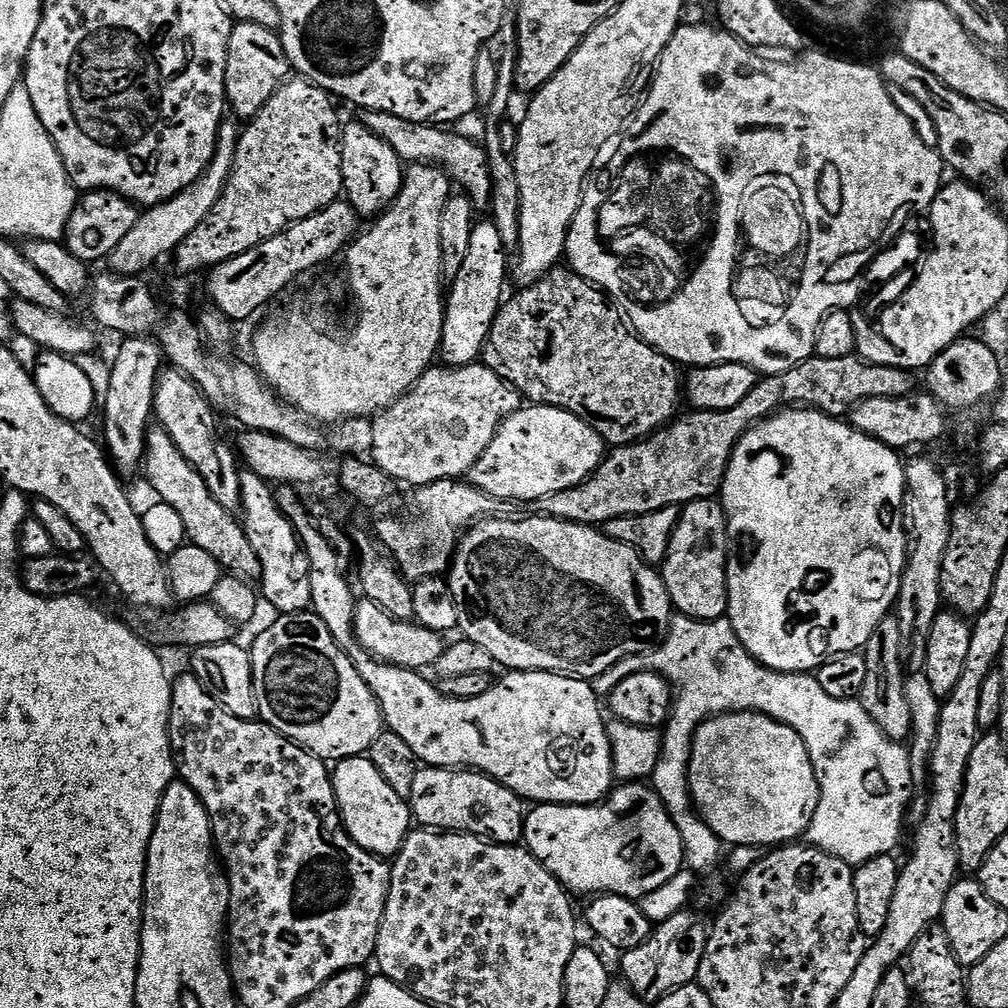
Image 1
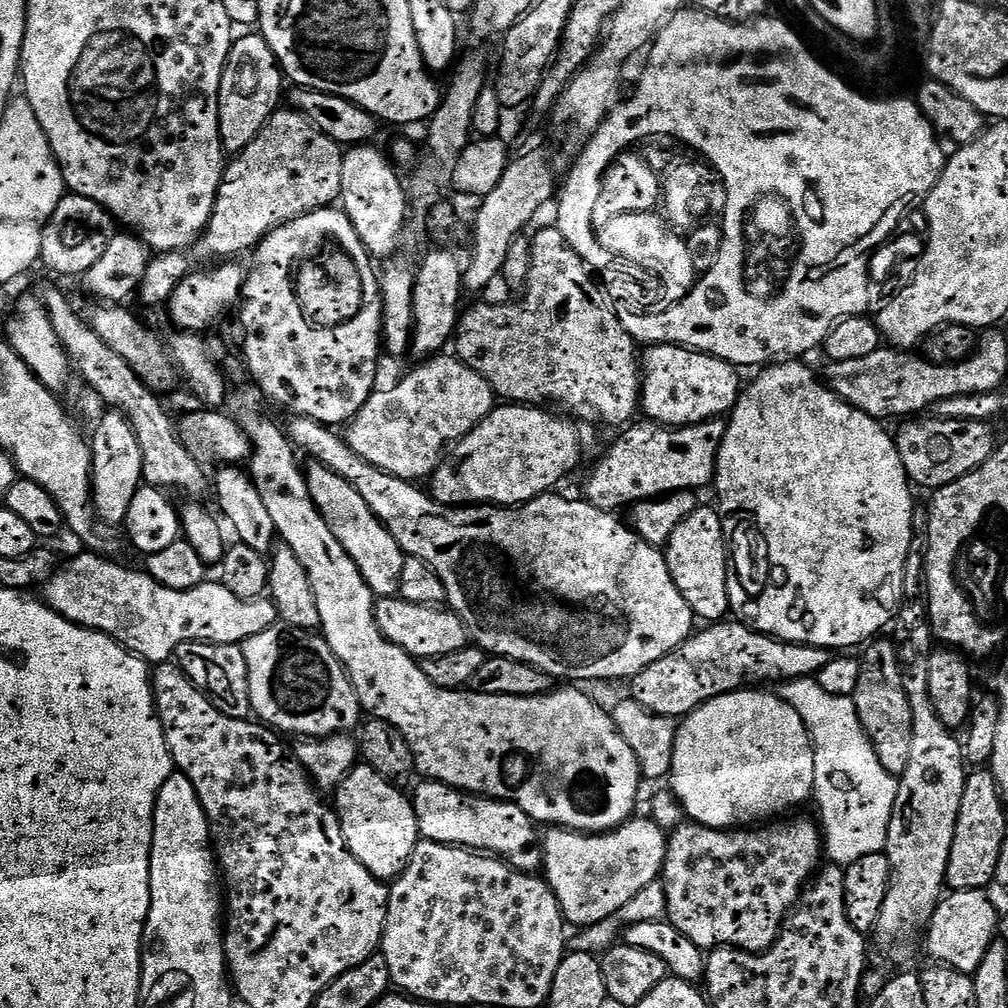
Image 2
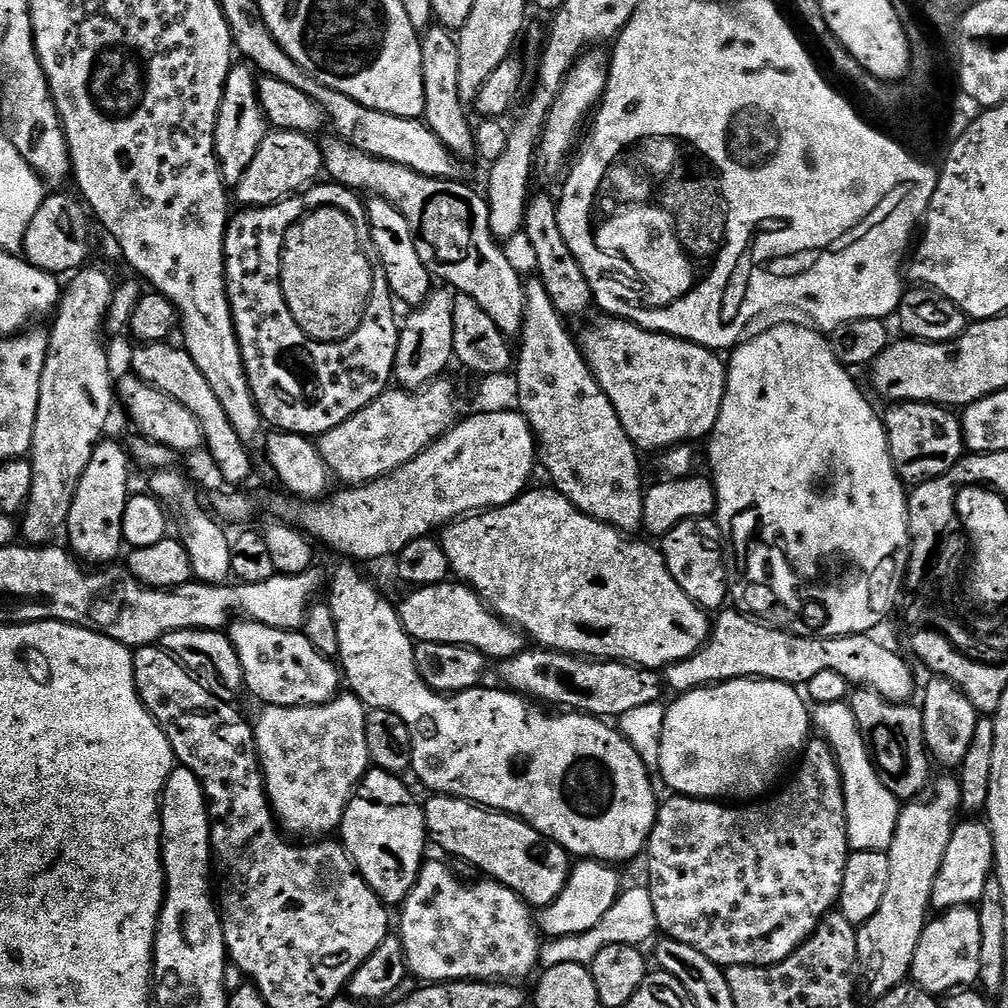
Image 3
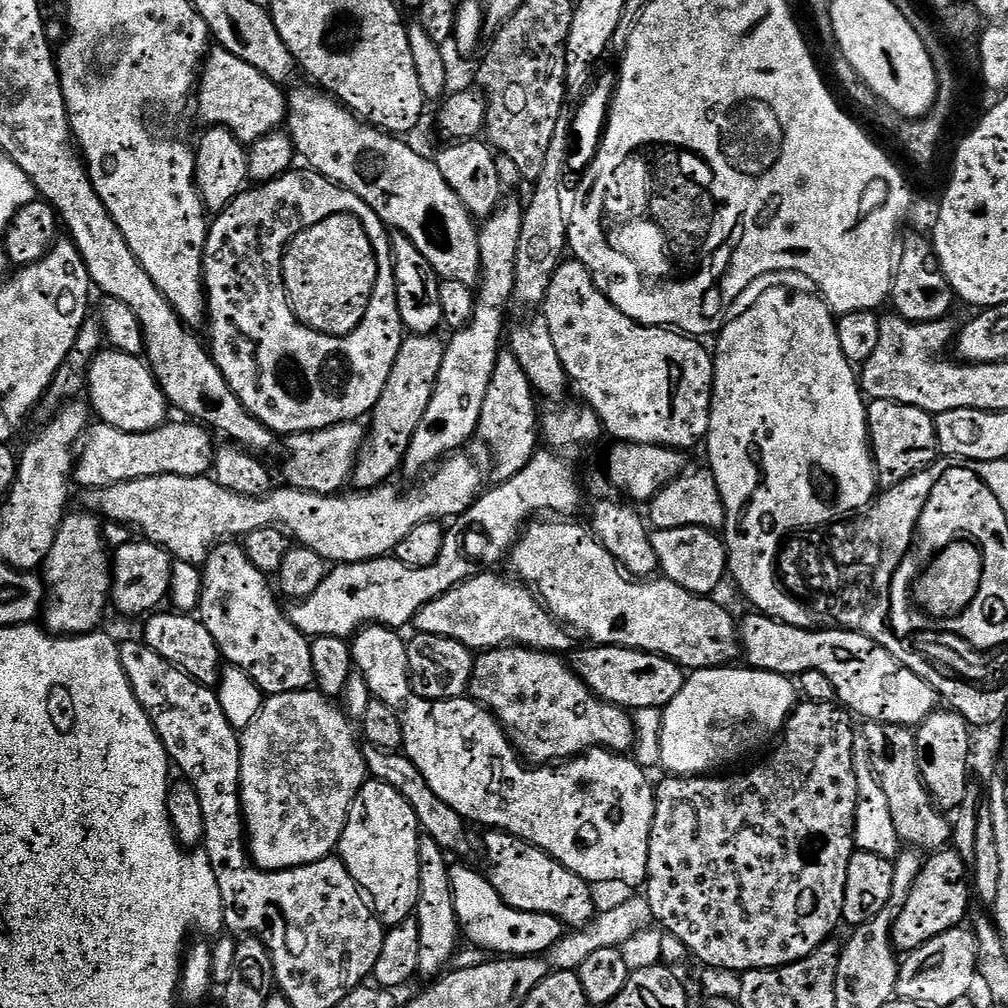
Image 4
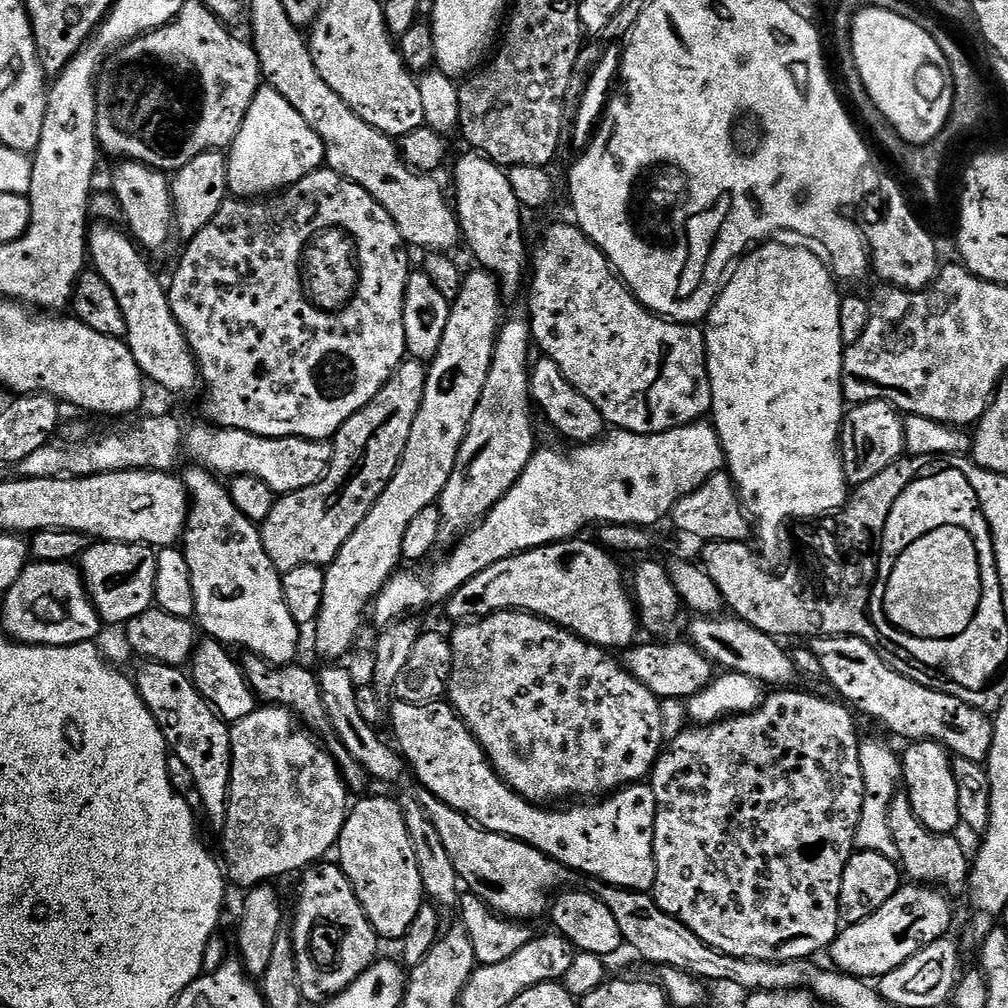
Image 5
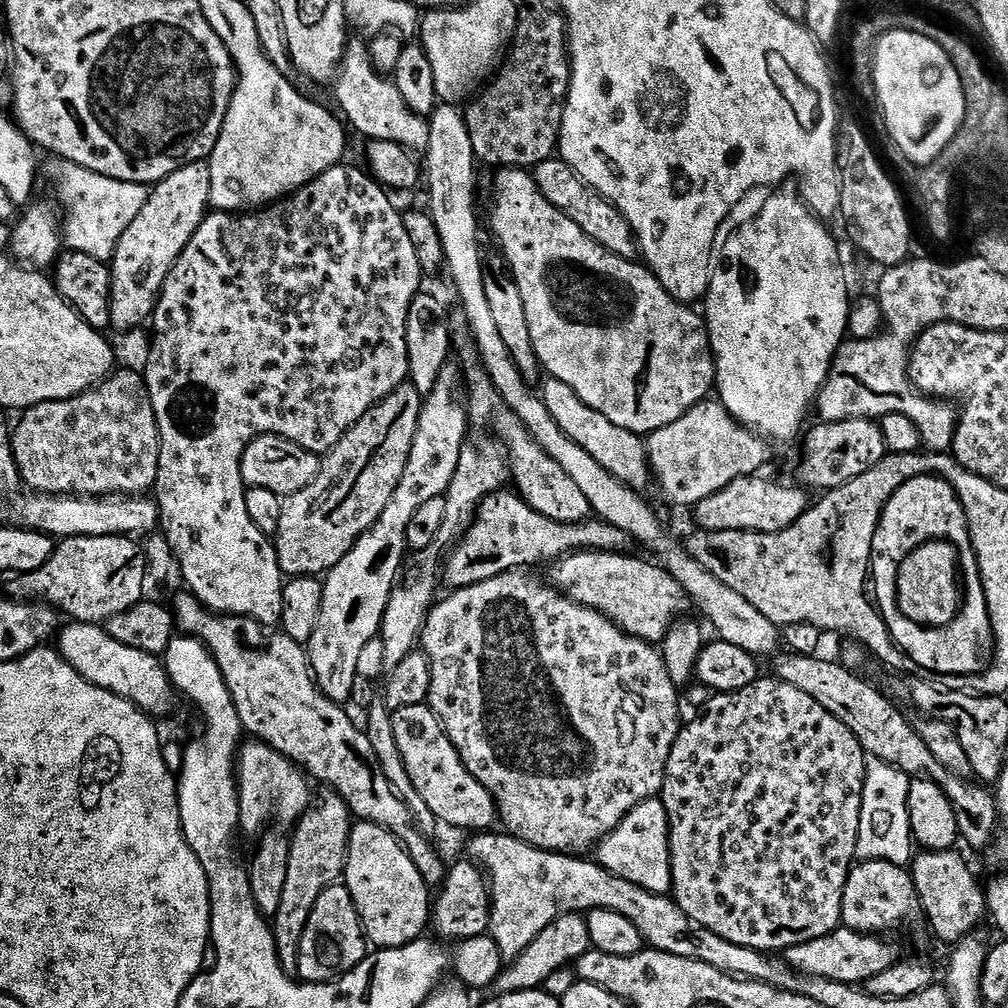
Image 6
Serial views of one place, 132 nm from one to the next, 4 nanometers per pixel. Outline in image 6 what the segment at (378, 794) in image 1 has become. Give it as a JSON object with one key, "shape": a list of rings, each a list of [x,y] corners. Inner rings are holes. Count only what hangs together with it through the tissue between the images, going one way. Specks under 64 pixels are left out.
{"shape":[[[365,820],[353,823],[342,883],[350,890],[350,898],[354,898],[369,945],[380,950],[401,948],[425,935],[424,927],[427,929],[430,924],[430,886],[390,830]]]}

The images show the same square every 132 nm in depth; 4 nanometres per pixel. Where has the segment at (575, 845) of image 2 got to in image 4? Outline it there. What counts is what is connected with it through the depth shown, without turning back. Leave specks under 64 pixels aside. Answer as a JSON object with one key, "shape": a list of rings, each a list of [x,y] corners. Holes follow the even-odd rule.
{"shape":[[[453,863],[448,869],[450,874],[450,886],[454,894],[454,910],[460,919],[460,926],[463,935],[472,944],[477,944],[480,948],[485,948],[488,954],[499,954],[504,958],[514,956],[539,956],[543,957],[558,941],[566,934],[564,923],[550,914],[538,914],[537,912],[523,912],[514,910],[494,890],[494,886],[489,882],[487,875],[483,871],[475,872],[472,868],[467,868],[464,864]]]}

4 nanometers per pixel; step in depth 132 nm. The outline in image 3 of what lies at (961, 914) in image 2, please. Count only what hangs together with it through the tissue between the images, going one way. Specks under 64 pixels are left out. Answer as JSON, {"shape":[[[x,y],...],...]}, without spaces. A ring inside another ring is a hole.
{"shape":[[[975,907],[949,908],[948,911],[939,913],[924,925],[918,950],[914,950],[911,983],[937,998],[975,985],[980,978],[978,957],[980,957],[981,947],[982,929],[978,926]]]}

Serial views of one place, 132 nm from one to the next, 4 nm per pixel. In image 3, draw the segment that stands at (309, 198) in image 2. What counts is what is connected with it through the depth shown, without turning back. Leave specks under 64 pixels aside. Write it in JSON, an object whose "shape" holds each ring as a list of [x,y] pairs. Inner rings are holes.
{"shape":[[[269,131],[258,146],[258,154],[254,154],[254,162],[246,166],[246,174],[242,174],[239,184],[234,188],[234,200],[244,208],[264,208],[267,204],[276,204],[287,196],[294,196],[305,188],[317,183],[324,172],[324,154],[319,143],[315,144],[313,137],[307,132]]]}

